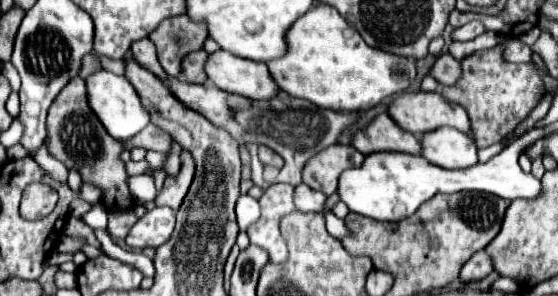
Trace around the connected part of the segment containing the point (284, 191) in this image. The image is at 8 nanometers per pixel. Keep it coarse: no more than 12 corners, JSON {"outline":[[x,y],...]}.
{"outline":[[275,183],[259,199],[261,217],[249,227],[251,243],[273,263],[289,251],[281,217],[299,211],[293,185]]}

